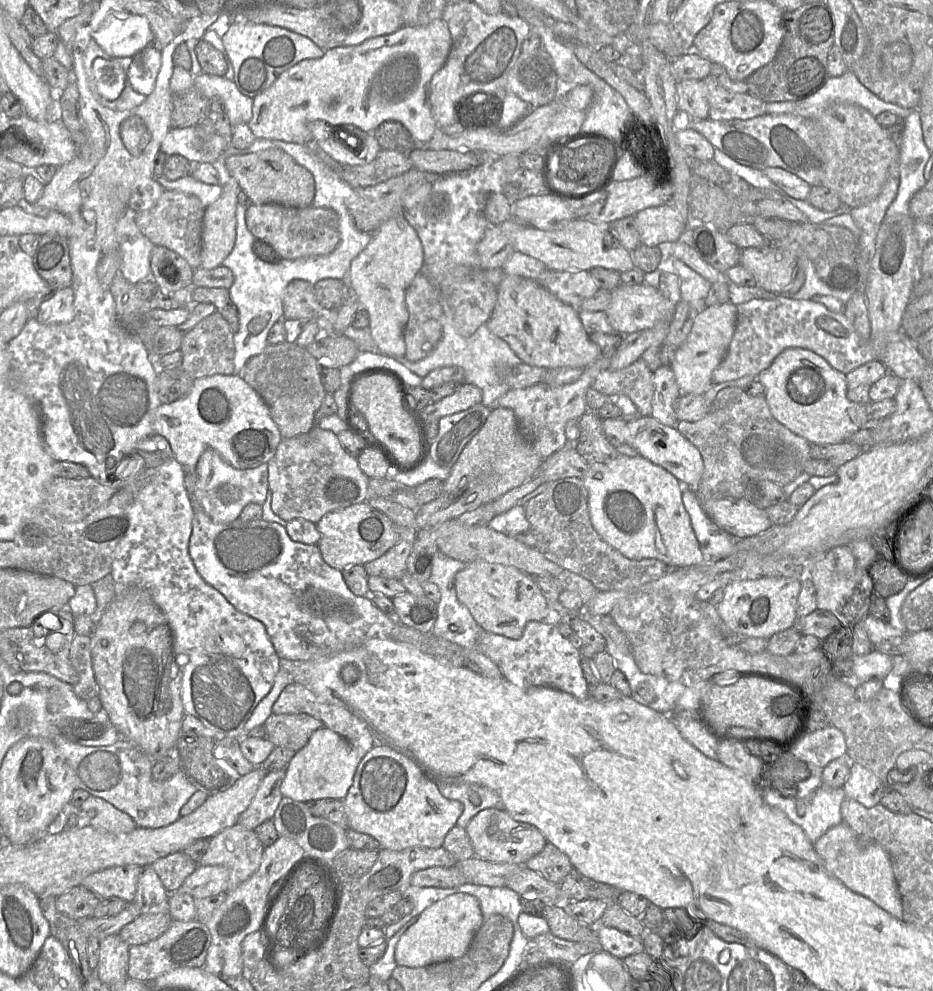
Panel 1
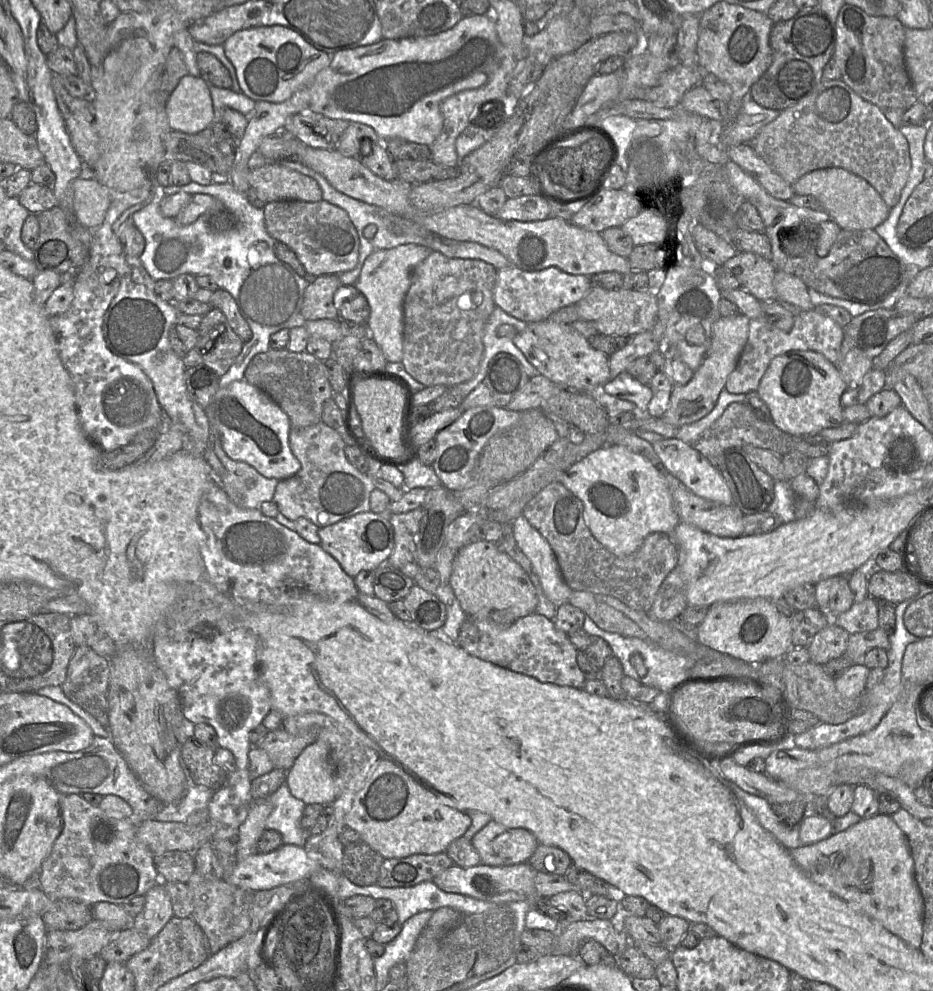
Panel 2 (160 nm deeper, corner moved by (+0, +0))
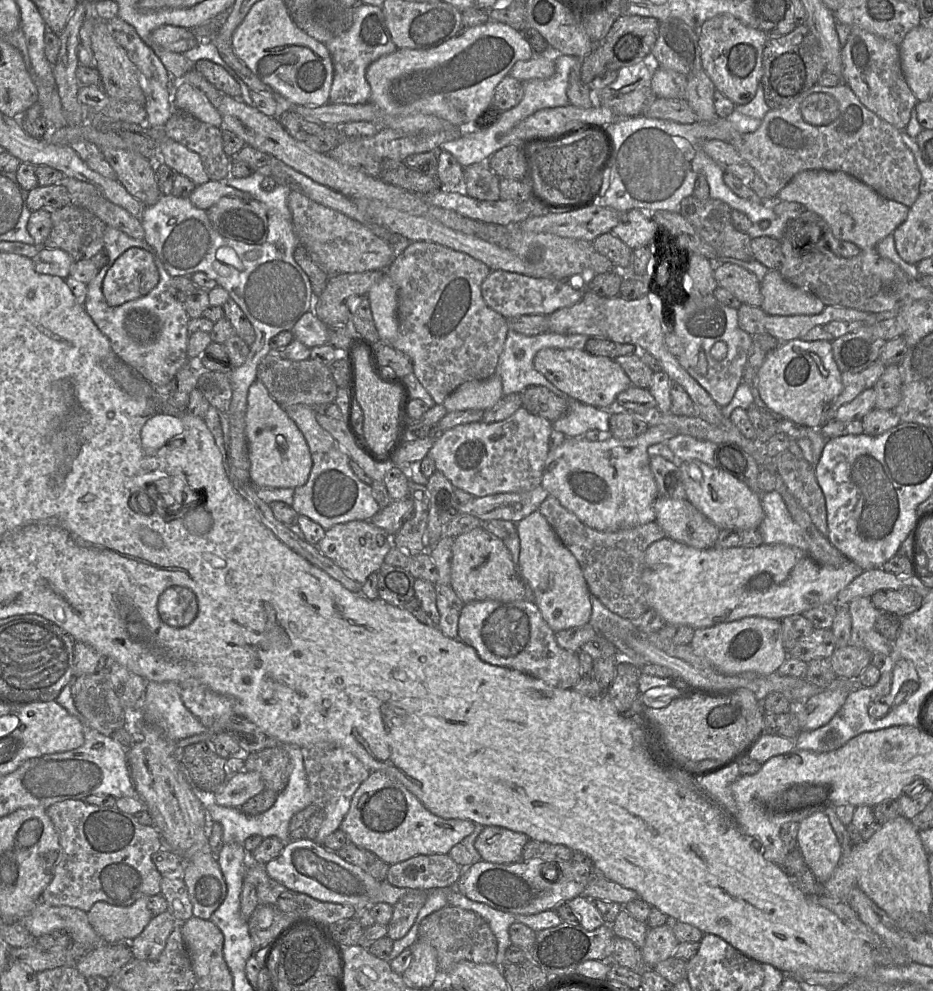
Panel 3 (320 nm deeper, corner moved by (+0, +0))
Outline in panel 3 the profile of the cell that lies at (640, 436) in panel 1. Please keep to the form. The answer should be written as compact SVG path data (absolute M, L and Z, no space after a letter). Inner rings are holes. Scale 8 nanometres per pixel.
M698 460L680 461L687 499L720 530L756 529L764 518L761 496L723 470Z

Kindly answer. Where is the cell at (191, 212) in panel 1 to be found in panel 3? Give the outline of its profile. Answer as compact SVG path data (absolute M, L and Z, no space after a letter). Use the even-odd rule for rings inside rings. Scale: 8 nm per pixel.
M224 197L206 213L214 229L226 238L246 244L262 244L266 240L266 209L255 199Z

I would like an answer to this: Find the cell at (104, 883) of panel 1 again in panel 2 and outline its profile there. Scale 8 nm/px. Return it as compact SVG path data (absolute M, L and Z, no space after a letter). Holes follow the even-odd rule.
M78 795L62 796L61 812L61 833L39 870L39 888L50 899L74 899L90 905L108 902L122 906L136 896L144 896L151 887L161 882L153 864L154 855L136 837L134 822L109 817L99 807L90 805Z

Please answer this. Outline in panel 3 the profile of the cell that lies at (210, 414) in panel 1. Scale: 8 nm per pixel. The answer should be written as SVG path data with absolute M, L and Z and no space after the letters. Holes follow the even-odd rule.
M262 382L249 387L245 412L245 434L250 460L250 482L255 488L297 488L304 485L311 472L312 458L307 442L285 410L271 397Z

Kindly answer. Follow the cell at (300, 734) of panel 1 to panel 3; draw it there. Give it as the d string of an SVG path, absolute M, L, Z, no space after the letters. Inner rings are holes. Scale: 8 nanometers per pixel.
M281 746L265 748L245 753L245 770L258 772L264 781L265 789L280 793L287 786L292 762Z

